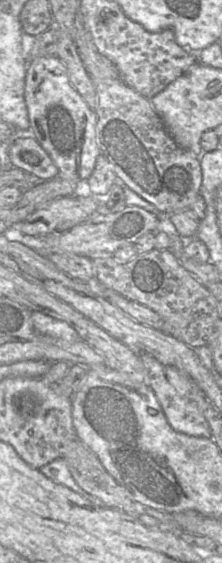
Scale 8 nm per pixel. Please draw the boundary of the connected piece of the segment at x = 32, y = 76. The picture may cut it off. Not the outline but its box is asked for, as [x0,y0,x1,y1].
[24,56,100,184]

